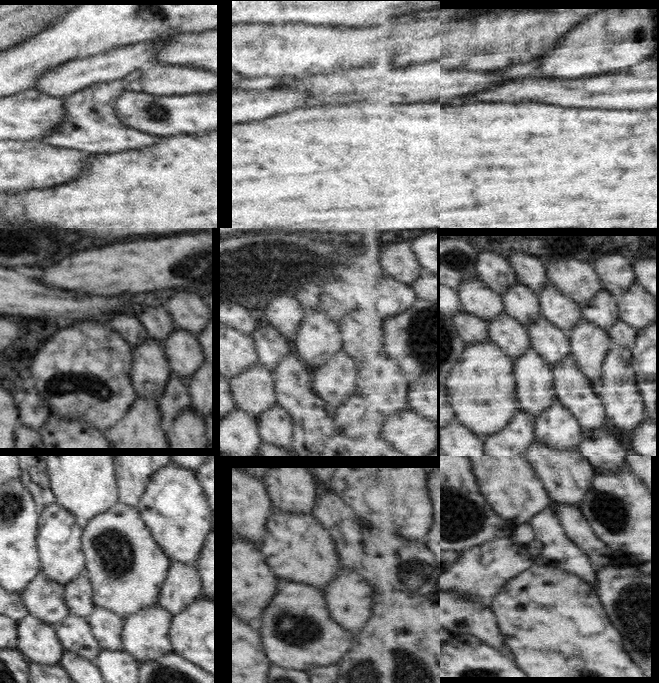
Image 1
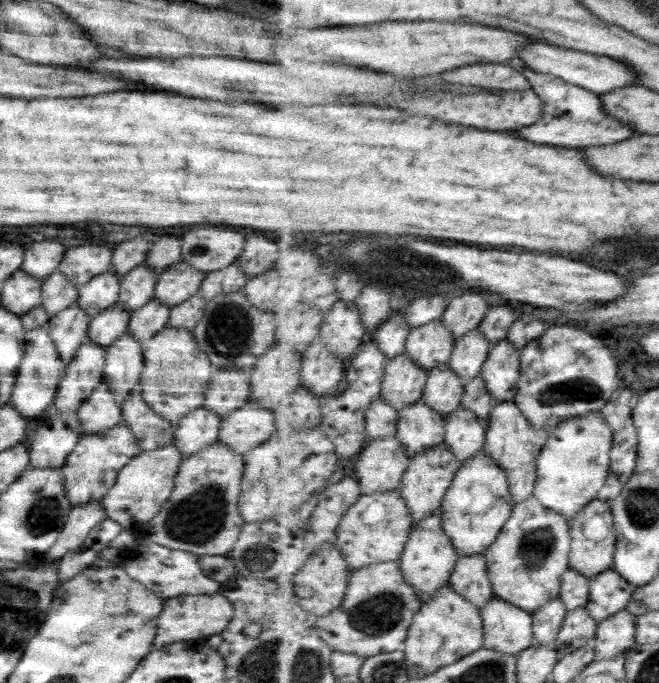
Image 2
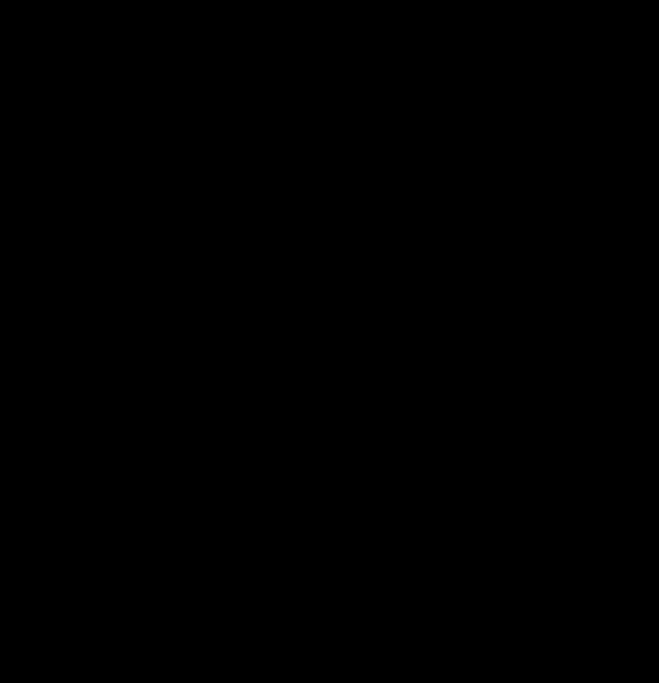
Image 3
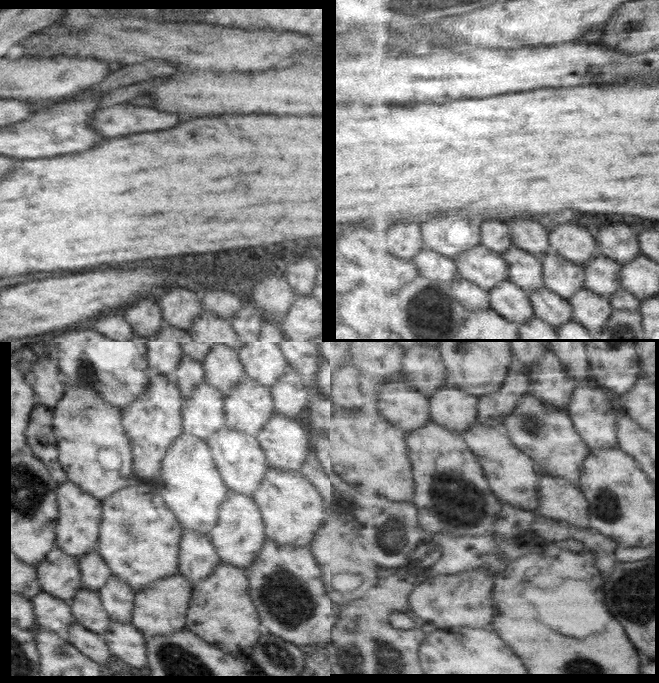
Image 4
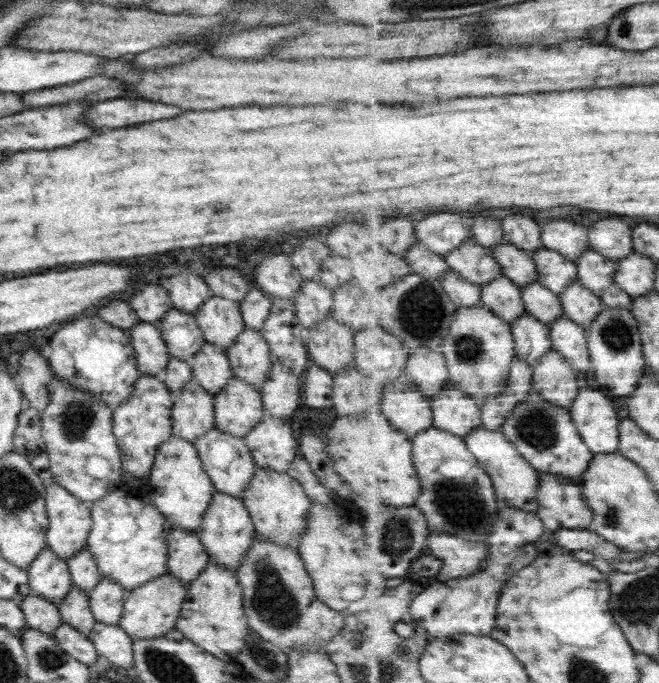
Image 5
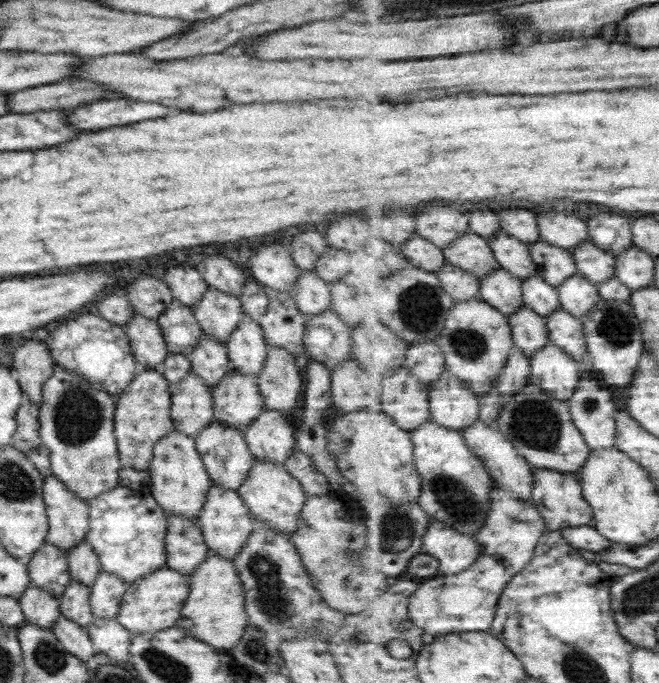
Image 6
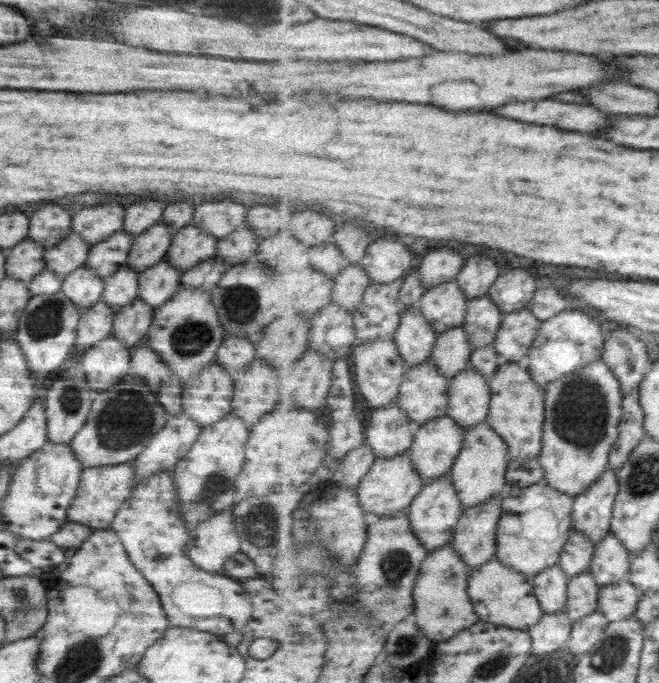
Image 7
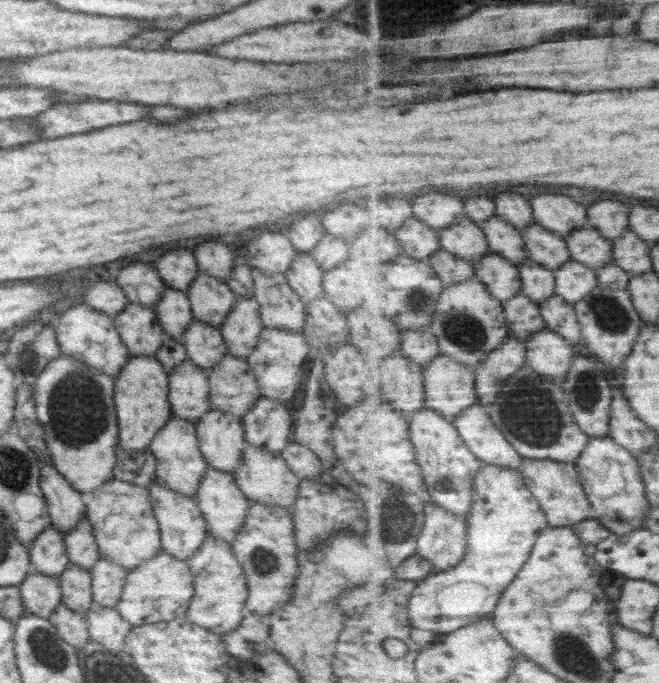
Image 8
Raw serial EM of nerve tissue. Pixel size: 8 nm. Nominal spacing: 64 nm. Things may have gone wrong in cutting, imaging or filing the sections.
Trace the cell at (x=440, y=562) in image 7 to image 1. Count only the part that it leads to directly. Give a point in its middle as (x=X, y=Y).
(x=189, y=630)

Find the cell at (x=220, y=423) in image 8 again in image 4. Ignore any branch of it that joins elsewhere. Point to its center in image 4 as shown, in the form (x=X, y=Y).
(x=242, y=463)

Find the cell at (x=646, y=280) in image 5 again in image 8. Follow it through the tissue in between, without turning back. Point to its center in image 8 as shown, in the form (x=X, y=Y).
(x=636, y=257)

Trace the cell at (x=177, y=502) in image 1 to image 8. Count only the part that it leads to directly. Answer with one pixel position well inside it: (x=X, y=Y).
(x=180, y=466)

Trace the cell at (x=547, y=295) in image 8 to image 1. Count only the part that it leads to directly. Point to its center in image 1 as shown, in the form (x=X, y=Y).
(x=554, y=344)

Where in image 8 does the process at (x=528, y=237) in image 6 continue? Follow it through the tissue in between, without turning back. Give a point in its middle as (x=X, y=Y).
(x=516, y=209)

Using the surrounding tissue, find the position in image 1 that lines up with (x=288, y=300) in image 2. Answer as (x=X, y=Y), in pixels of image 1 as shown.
(x=367, y=300)

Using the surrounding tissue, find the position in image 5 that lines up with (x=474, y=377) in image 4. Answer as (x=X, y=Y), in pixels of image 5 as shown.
(x=479, y=387)

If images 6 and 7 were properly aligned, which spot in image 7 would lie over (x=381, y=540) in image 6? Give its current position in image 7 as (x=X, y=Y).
(x=277, y=540)

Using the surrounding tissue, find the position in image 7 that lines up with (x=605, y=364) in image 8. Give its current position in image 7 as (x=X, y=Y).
(x=53, y=364)

